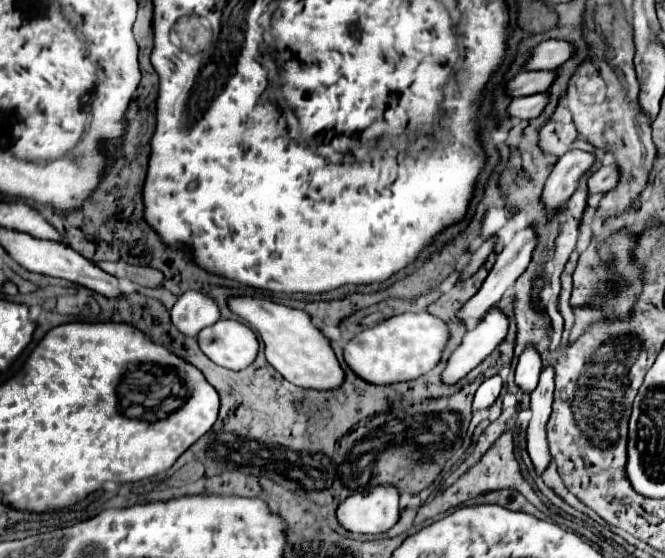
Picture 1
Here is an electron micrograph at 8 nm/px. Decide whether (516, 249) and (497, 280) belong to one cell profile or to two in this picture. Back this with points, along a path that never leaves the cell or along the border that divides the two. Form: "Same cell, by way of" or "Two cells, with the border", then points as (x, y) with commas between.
Same cell, by way of (500, 264)

